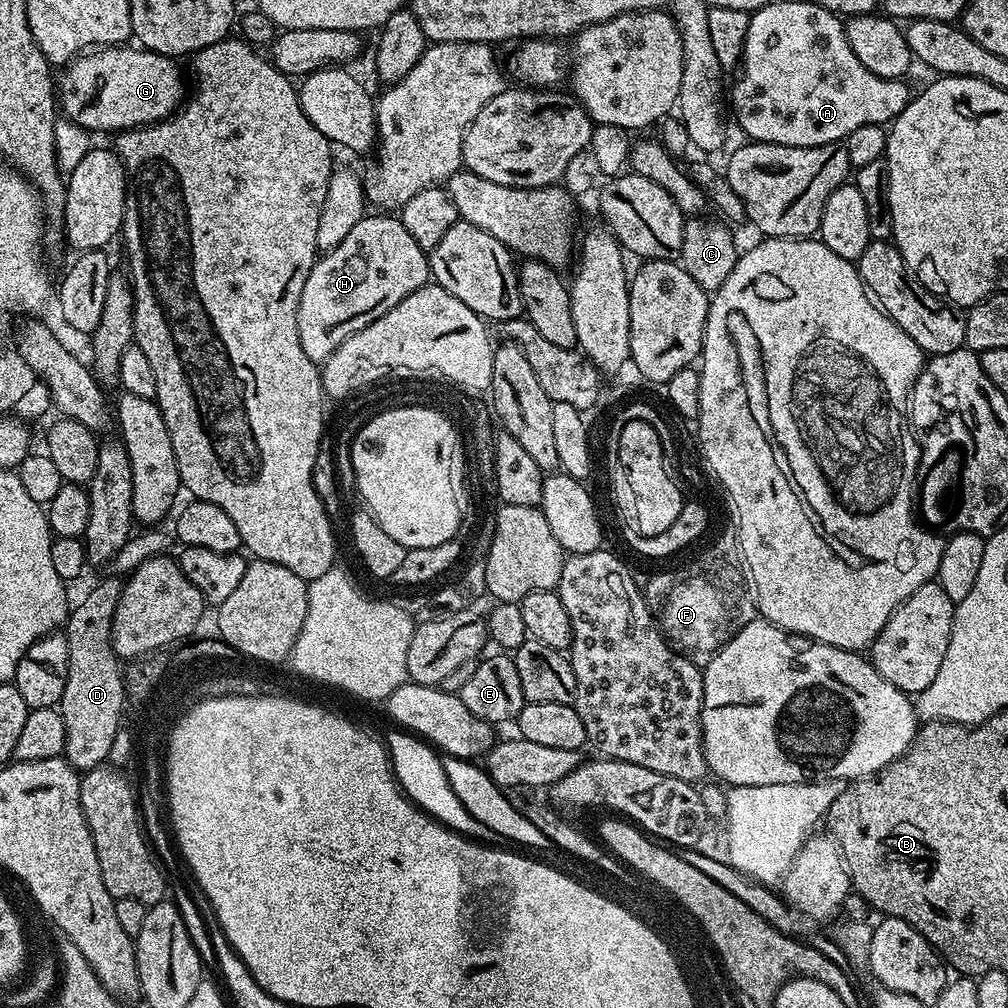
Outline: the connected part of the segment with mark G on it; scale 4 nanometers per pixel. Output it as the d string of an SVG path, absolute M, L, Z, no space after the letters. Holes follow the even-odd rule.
M104 46L81 54L58 76L58 104L63 115L89 133L119 134L167 120L185 99L184 80L171 56L139 46ZM96 96L96 104L88 104Z

